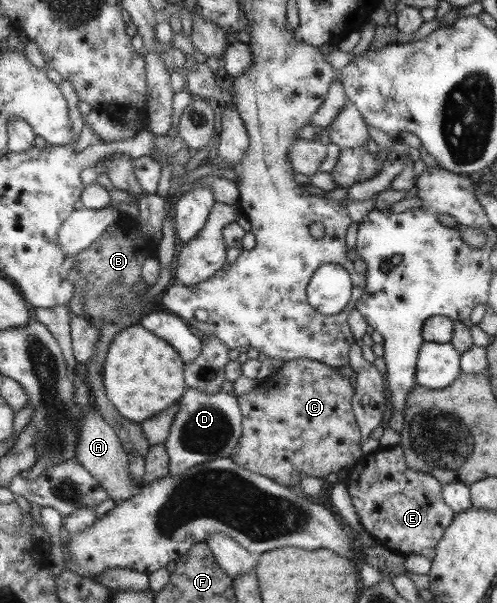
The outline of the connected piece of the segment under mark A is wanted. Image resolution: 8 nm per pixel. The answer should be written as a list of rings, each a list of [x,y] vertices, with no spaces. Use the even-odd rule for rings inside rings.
[[[87,408],[87,413],[83,415],[83,421],[79,427],[75,459],[97,480],[97,485],[105,490],[107,497],[112,501],[127,501],[129,498],[135,497],[140,488],[130,477],[129,455],[127,455],[125,448],[121,448],[120,440],[114,428],[111,428],[106,420],[103,420],[99,412],[95,411],[94,408]]]

